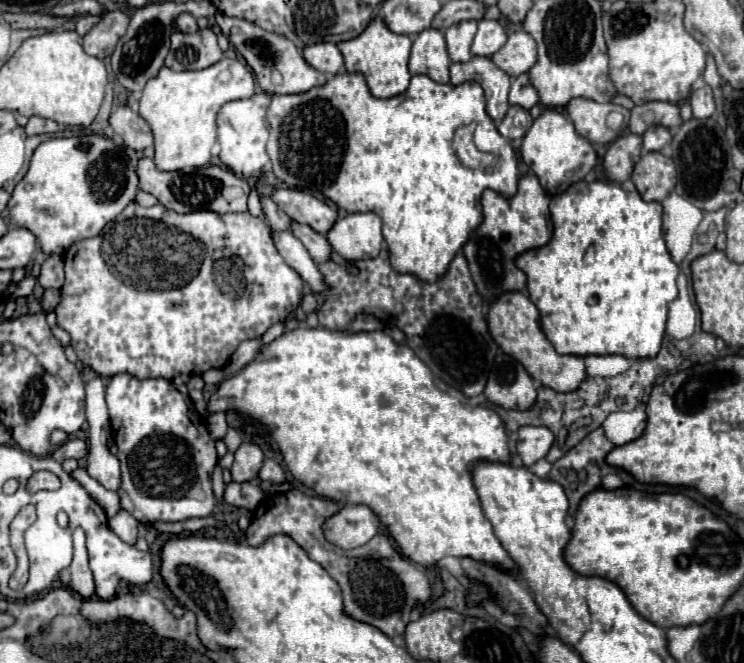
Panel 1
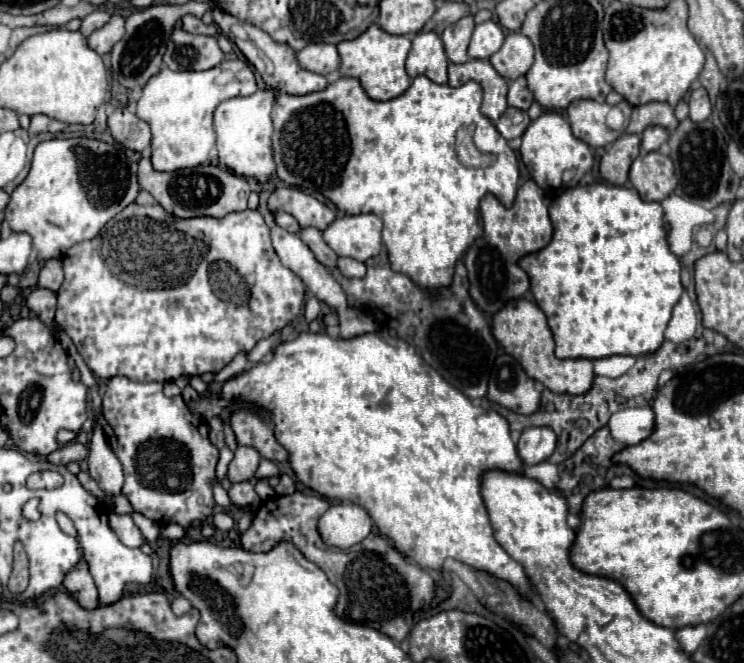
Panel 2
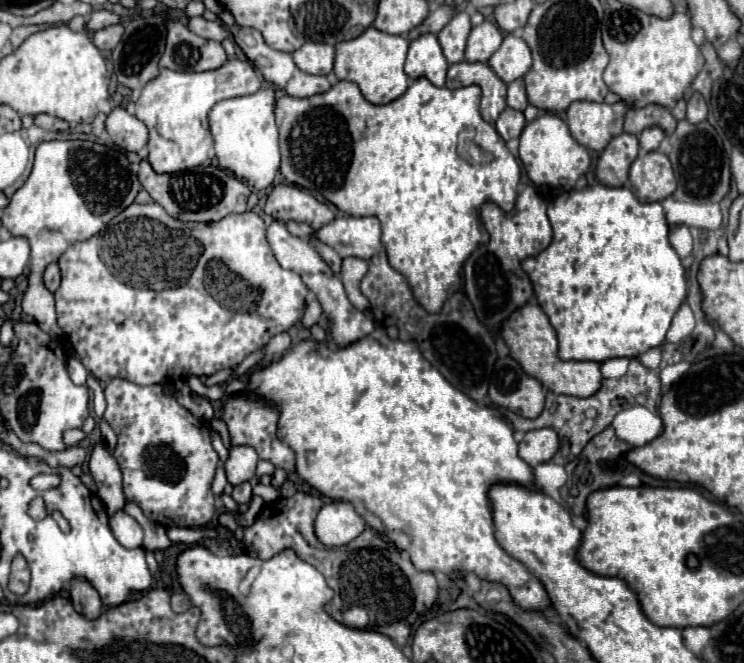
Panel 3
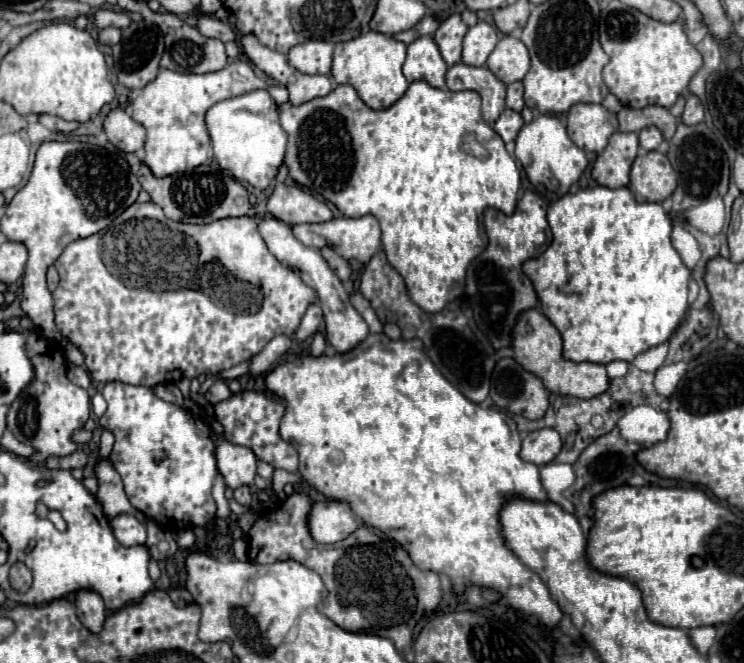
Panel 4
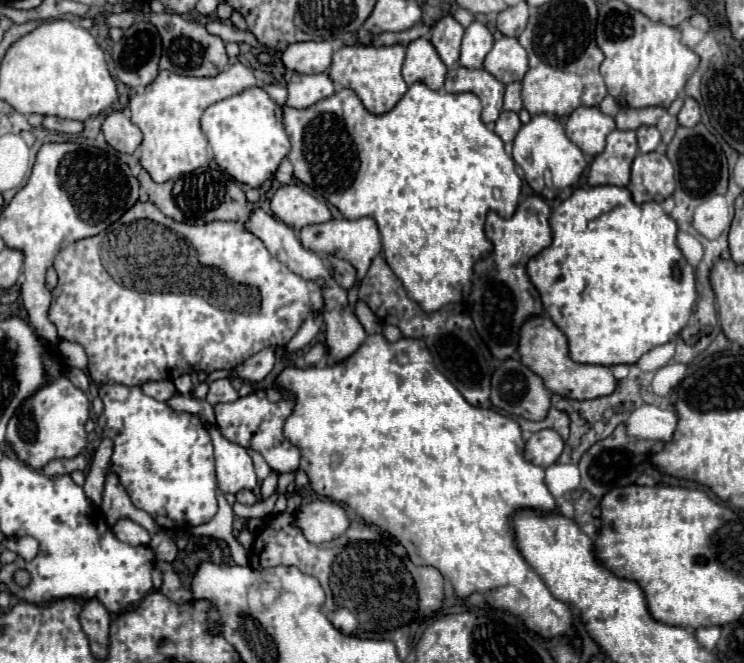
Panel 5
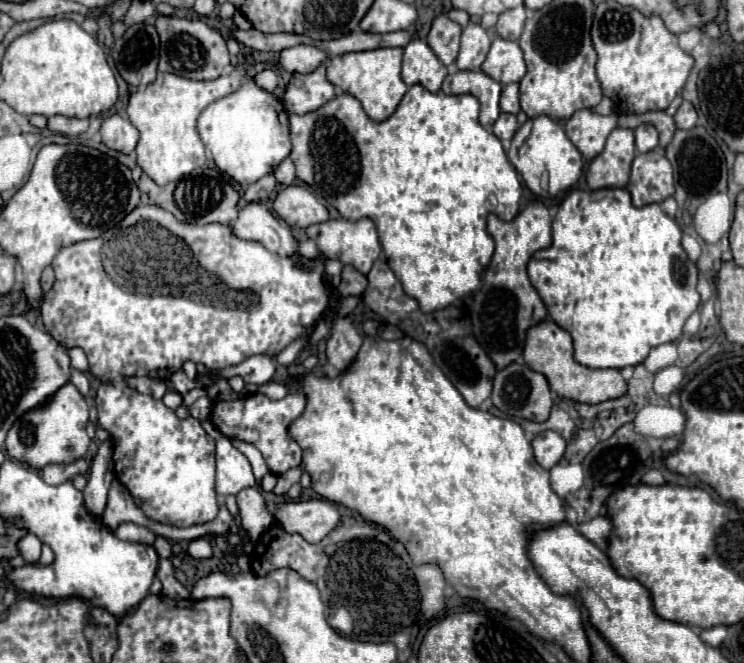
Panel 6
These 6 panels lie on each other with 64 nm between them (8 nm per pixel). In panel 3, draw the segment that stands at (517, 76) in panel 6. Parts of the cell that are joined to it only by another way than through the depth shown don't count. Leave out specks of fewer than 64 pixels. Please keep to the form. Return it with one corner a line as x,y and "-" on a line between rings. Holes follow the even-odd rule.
506,34
500,48
490,56
488,66
494,70
494,74
500,80
510,84
510,82
522,78
530,70
530,66
532,66
530,48
522,38

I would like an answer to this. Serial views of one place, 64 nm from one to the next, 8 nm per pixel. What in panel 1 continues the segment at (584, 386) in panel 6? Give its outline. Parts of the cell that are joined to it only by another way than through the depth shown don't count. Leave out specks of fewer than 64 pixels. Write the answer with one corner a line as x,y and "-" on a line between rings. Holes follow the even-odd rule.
508,292
508,296
500,296
500,300
496,300
496,304
490,306
488,328
492,338
498,342
498,346
508,356
524,364
526,372
542,386
548,386
556,392
574,392
584,382
586,378
584,358
556,354
552,342
546,338
542,330
538,308
530,302
530,298
524,292

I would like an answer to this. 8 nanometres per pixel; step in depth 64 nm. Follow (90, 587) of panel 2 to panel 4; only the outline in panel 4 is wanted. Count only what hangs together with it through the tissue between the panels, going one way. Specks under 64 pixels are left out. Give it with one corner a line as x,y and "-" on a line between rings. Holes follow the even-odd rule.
78,592
76,594
76,606
78,606
78,618
80,622
92,632
98,634
104,628
106,622
106,608
100,596
94,592

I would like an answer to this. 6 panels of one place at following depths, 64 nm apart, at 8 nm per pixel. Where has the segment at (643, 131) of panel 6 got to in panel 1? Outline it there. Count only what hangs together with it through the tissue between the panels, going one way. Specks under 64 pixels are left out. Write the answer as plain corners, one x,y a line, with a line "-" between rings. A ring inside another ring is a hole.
652,126
644,132
642,138
644,138
644,150
652,152
652,150
660,150
664,144
668,144
672,140
672,134
664,126

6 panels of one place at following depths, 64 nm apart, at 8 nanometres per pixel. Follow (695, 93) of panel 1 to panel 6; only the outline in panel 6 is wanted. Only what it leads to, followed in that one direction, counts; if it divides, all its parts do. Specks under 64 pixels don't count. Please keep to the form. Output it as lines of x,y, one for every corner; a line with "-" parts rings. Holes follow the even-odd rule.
682,102
682,106
678,108
676,116
674,116
674,122
676,122
676,128
682,128
682,130
688,130
688,128
694,128
696,124
696,110
690,102

